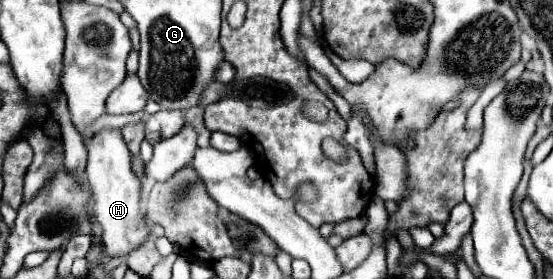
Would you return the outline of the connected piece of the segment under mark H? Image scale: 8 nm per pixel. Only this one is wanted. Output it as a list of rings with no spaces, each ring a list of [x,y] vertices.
[[[103,129],[83,143],[87,149],[87,181],[95,201],[93,211],[97,223],[101,225],[105,249],[111,257],[125,257],[147,237],[145,213],[139,207],[141,183],[131,171],[131,153],[127,145],[123,145],[121,129]]]

